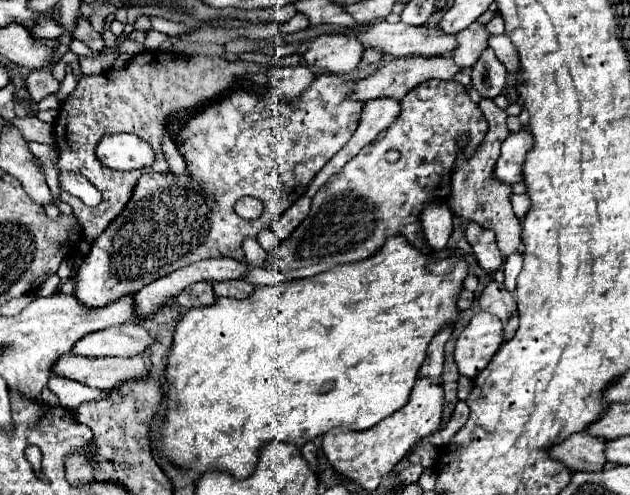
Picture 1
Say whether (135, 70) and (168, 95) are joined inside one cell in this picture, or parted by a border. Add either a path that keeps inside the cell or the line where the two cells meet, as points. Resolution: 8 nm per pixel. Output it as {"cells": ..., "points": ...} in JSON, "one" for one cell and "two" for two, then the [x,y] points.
{"cells":"one","points":[[156,82]]}

